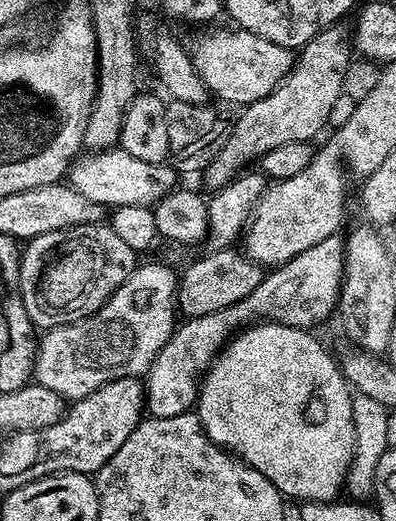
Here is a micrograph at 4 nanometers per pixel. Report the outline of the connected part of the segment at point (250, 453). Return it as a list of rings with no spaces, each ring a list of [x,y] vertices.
[[[255,322],[239,331],[227,343],[226,347],[218,353],[218,357],[211,364],[205,376],[200,381],[200,391],[196,401],[196,411],[203,430],[208,434],[208,438],[213,444],[220,448],[225,448],[227,452],[233,454],[243,464],[252,466],[276,486],[283,497],[291,501],[305,502],[307,500],[329,500],[331,502],[339,499],[346,483],[346,475],[352,462],[354,453],[354,427],[352,426],[352,402],[354,396],[352,389],[342,377],[342,370],[337,359],[330,357],[330,352],[314,337],[313,331],[304,328],[293,328],[273,322]]]

